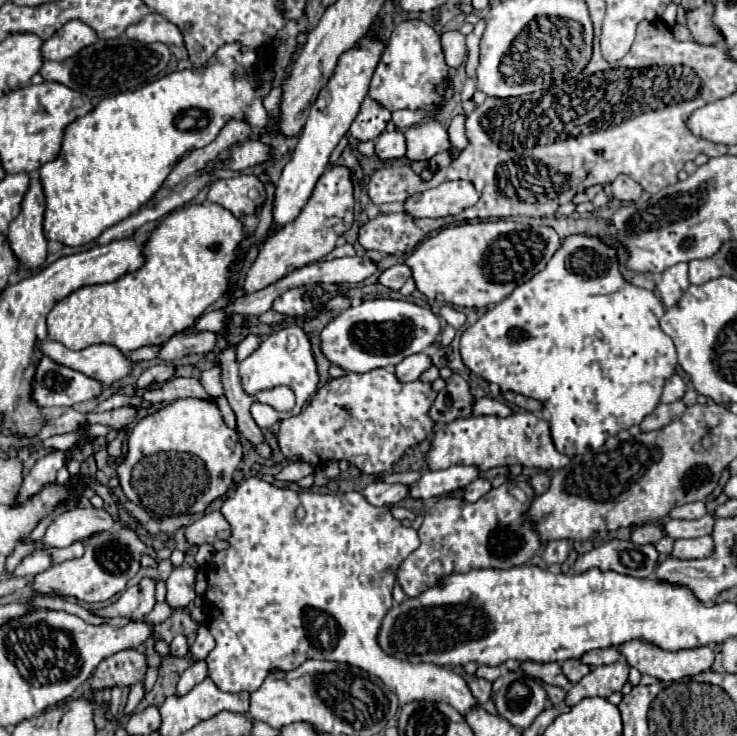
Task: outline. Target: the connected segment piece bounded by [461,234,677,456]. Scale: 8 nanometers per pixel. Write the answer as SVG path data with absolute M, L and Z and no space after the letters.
M575 234L575 236L569 236L561 244L561 248L549 260L549 264L545 266L543 272L535 274L535 278L531 278L523 286L517 286L511 296L507 296L503 302L495 304L473 326L469 326L463 332L463 336L461 336L461 358L463 358L463 364L471 372L479 374L489 384L497 384L501 388L501 392L515 392L515 394L523 394L523 396L529 396L533 400L539 400L545 406L545 412L547 412L549 424L551 424L551 436L553 436L553 442L555 442L555 446L561 454L567 454L567 456L587 454L591 450L599 450L609 436L615 436L621 430L629 430L631 426L641 424L641 420L647 414L651 414L651 410L655 410L655 406L659 404L663 384L665 384L667 378L671 378L675 374L675 368L677 368L675 344L659 328L659 318L663 314L665 314L663 304L659 302L655 292L645 290L645 288L637 288L621 276L619 264L617 264L617 254L615 254L613 248L605 246L597 238L591 238L591 236L585 236L585 234Z

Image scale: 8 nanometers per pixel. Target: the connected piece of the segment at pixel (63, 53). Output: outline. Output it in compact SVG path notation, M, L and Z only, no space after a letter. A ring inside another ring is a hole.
M81 20L67 22L55 36L45 40L43 44L43 58L45 60L67 60L75 56L85 46L91 46L97 42L97 34L91 26L87 26Z

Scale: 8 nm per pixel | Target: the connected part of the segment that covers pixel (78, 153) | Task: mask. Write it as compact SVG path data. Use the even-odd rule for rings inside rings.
M233 42L233 44L223 44L215 54L213 58L201 66L201 68L189 68L189 70L181 70L181 72L173 72L173 74L167 74L155 82L149 82L145 84L143 88L139 90L133 90L133 92L123 92L123 94L117 94L117 96L109 96L105 100L101 100L89 114L85 114L83 118L77 118L73 124L69 124L65 128L65 136L63 136L63 146L61 146L61 152L59 152L59 158L53 160L53 162L47 162L41 170L39 170L39 180L41 180L41 186L43 186L43 192L45 192L45 200L47 200L47 206L45 206L45 238L47 240L55 240L55 242L61 242L61 244L67 244L67 246L83 246L83 244L89 244L93 240L97 240L101 236L103 230L107 230L109 226L121 222L123 218L135 214L141 210L141 206L145 206L153 196L155 192L163 186L165 178L171 174L171 170L175 168L175 164L185 156L189 154L191 150L197 150L197 148L205 148L207 144L211 144L217 134L221 132L221 128L233 118L233 120L243 120L247 124L251 124L251 128L263 128L267 124L267 110L263 106L263 98L271 92L273 88L273 78L275 78L275 66L273 66L273 56L275 52L269 48L269 46L259 46L255 50L241 50L241 44L239 42Z

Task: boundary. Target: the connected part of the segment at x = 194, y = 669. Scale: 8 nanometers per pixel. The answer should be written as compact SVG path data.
M203 660L195 662L191 668L188 668L179 679L177 684L177 696L185 696L193 686L197 686L199 682L203 682L207 678L207 666Z

